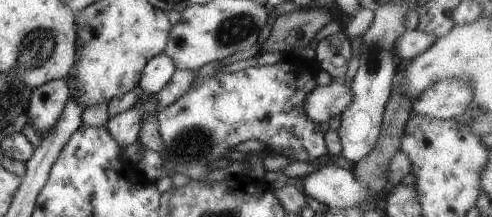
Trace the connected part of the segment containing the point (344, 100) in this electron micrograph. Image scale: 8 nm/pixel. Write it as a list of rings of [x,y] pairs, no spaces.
[[[339,83],[317,86],[306,98],[304,102],[304,114],[316,122],[329,121],[330,118],[341,114],[352,102],[351,86]]]

